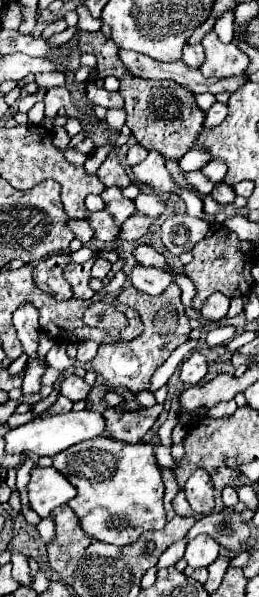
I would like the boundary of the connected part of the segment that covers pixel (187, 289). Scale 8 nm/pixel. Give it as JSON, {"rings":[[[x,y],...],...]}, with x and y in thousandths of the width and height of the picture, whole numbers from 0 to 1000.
{"rings":[[[676,452],[676,459],[683,459],[676,476],[699,482],[699,504],[707,511],[718,516],[741,514],[745,496],[753,496],[753,479],[745,479],[745,472],[737,472],[714,459],[699,459],[699,456],[683,456],[683,452]]]}

